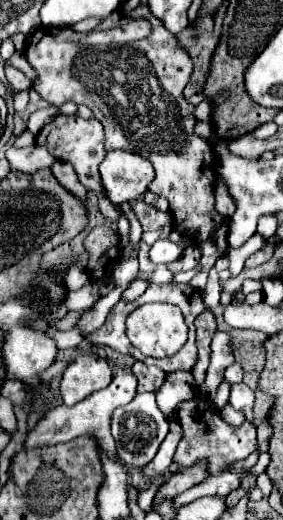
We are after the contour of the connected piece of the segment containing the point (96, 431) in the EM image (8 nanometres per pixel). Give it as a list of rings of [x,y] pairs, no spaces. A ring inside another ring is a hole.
[[[114,367],[114,379],[112,383],[102,389],[92,393],[90,397],[86,397],[84,401],[76,403],[74,407],[66,407],[66,405],[56,405],[26,437],[26,447],[46,447],[46,445],[56,445],[56,443],[66,443],[70,439],[82,437],[82,435],[90,435],[96,441],[100,441],[100,449],[106,451],[106,455],[110,459],[118,459],[116,455],[116,445],[114,445],[114,437],[110,435],[110,421],[112,421],[112,413],[114,409],[130,403],[136,395],[136,377],[130,369],[120,369]]]

